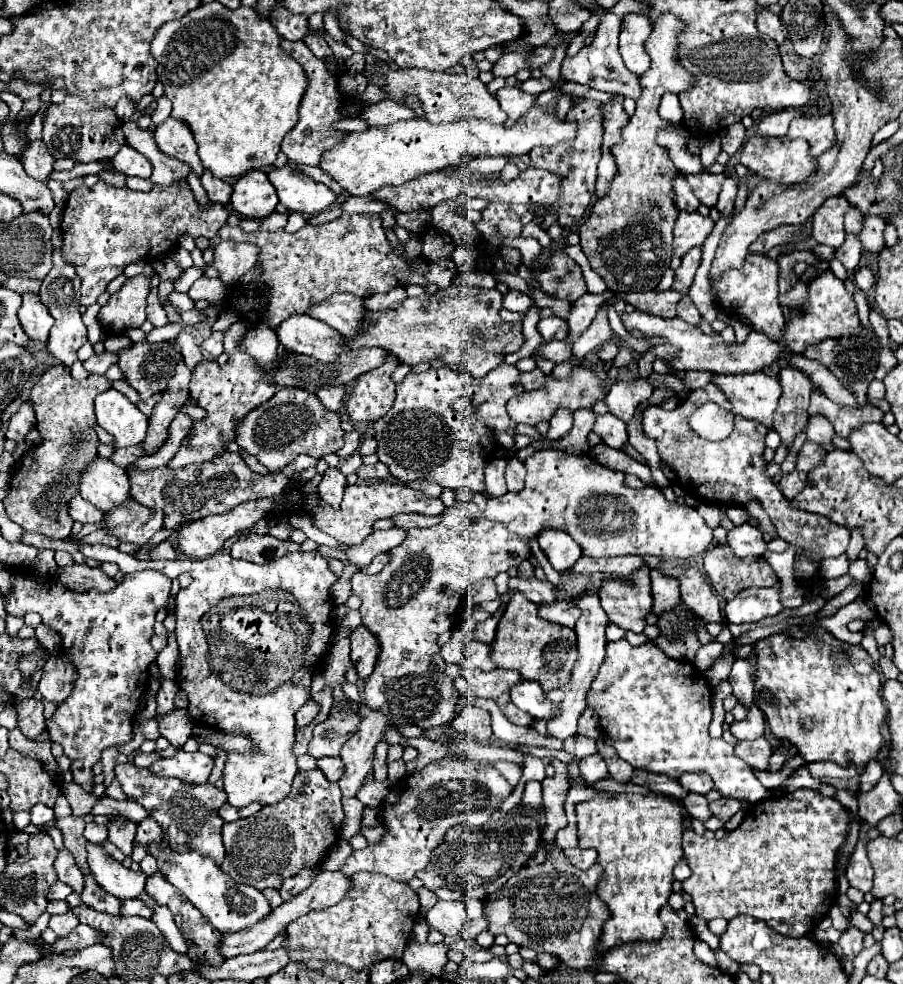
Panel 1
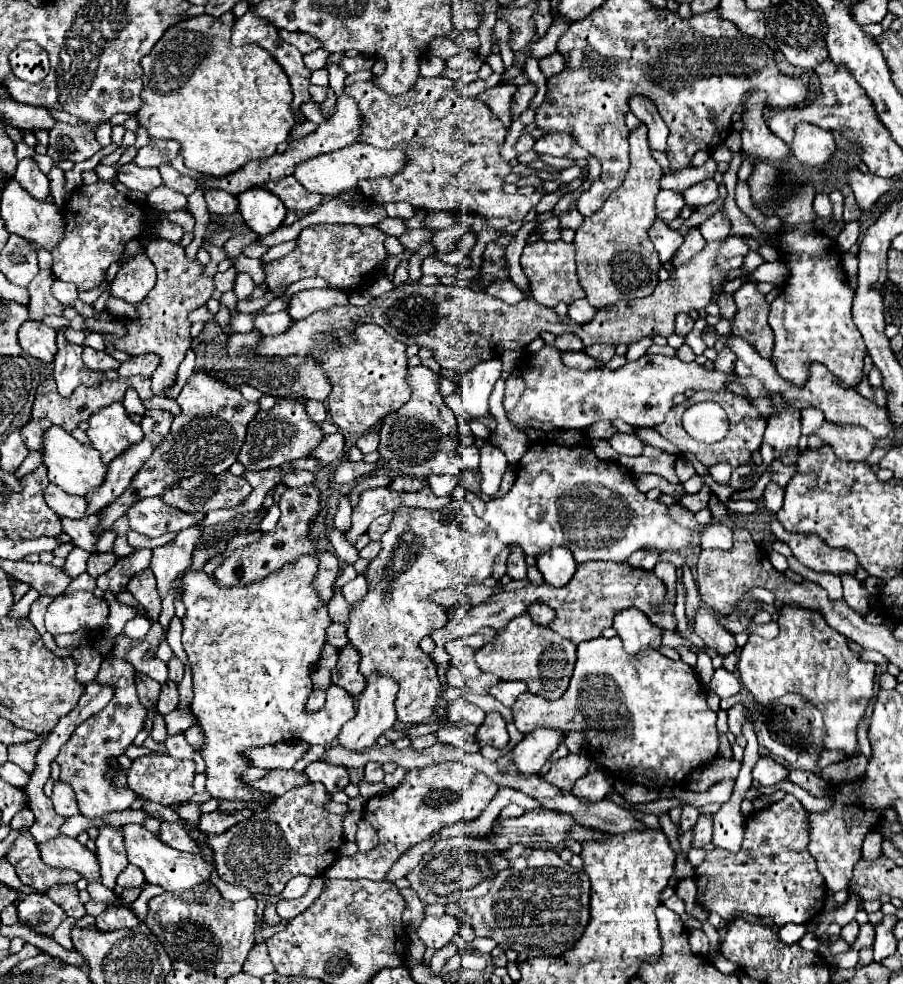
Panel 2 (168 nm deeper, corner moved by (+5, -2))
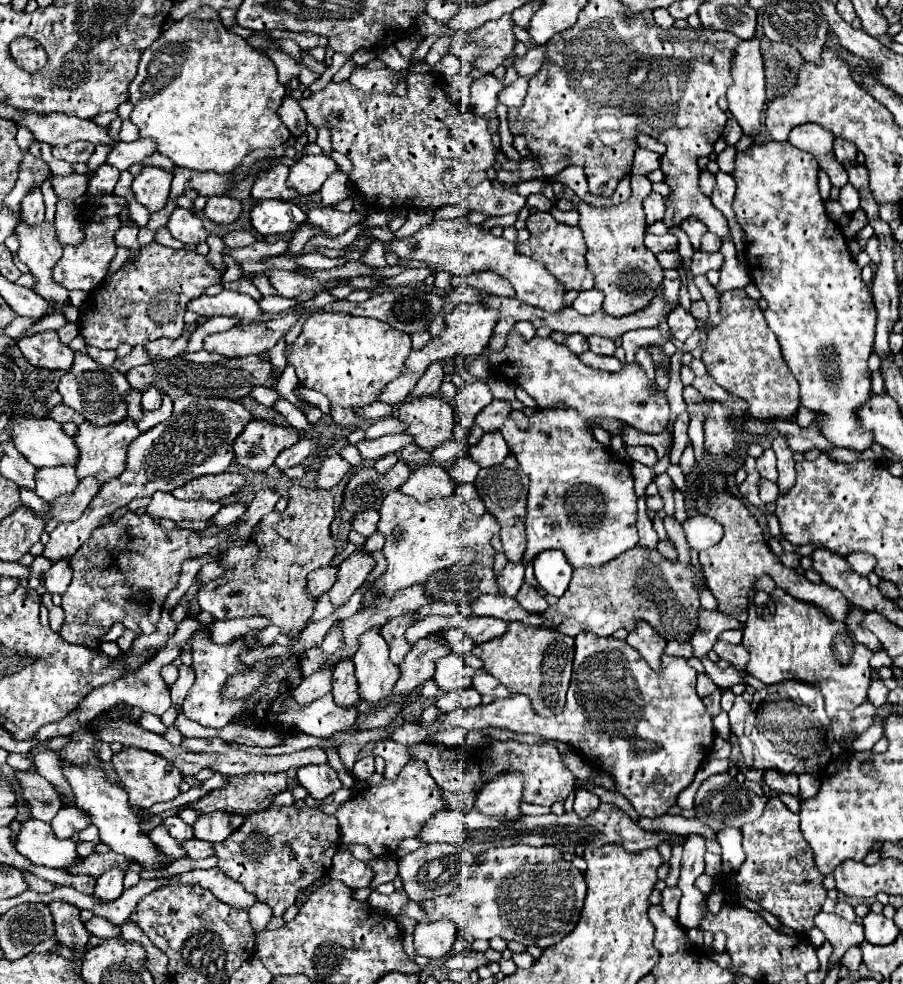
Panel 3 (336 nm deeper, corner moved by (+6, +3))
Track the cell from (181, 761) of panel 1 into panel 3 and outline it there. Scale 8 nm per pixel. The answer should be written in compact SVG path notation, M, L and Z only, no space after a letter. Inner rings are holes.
M124 747L120 753L116 753L112 757L112 763L116 767L116 773L120 775L120 781L128 789L130 805L136 805L140 809L148 809L156 803L172 801L180 795L180 783L182 783L180 769L172 761L166 761L164 757L160 757L156 753L136 749L136 747Z

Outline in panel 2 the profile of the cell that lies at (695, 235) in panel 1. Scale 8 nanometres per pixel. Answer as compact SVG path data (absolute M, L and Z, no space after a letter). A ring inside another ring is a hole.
M661 220L653 222L653 228L649 230L649 238L653 240L653 246L659 252L659 260L663 264L671 260L671 256L675 254L675 250L681 246L681 240L683 240L683 236L677 230L669 228Z

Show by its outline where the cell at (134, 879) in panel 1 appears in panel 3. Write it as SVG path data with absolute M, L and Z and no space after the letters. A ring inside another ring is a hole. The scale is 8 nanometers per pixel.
M28 819L26 823L22 823L15 847L28 861L44 867L62 869L78 859L76 841L56 839L50 823L38 819Z

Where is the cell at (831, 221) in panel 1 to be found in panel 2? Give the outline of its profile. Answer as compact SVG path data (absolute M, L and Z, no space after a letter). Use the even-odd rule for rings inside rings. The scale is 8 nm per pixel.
M819 192L815 196L815 204L813 206L815 206L817 216L821 216L821 218L831 216L831 200L829 200L829 194L827 192Z

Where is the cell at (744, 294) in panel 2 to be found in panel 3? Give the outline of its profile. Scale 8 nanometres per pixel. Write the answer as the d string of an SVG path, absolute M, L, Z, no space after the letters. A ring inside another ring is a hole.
M732 289L720 297L722 323L708 331L708 343L702 361L716 383L728 393L750 405L750 415L758 421L776 417L792 417L800 407L798 383L782 359L778 339L766 325L758 301L748 297L744 289Z

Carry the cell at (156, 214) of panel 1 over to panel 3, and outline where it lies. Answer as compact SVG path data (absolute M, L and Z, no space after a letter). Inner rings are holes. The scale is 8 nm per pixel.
M78 217L80 221L80 231L84 233L84 241L80 245L64 245L64 255L60 257L60 261L54 265L52 269L52 277L58 285L70 289L82 289L82 291L92 291L96 289L106 271L110 261L116 255L116 243L114 243L114 235L120 229L120 219L118 217L104 217L100 221L90 221L84 217Z

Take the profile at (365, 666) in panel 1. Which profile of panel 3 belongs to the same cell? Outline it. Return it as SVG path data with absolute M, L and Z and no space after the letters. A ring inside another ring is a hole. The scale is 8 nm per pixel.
M342 659L332 667L332 695L340 707L356 705L360 697L356 695L356 677L352 659Z

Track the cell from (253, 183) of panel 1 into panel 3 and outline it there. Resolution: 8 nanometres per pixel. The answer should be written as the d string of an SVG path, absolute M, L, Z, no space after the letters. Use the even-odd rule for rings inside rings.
M264 199L254 203L250 219L260 235L280 235L294 231L302 221L306 221L306 215L292 201Z

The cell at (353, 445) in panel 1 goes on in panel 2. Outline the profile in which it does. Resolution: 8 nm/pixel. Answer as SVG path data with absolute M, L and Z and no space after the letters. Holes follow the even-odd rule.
M331 434L331 436L325 436L321 440L321 444L313 450L313 456L315 460L319 460L321 464L331 464L331 462L337 462L341 456L343 456L343 448L345 448L345 438L343 434Z

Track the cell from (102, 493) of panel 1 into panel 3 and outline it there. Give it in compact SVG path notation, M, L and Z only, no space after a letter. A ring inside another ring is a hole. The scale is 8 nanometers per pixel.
M20 415L12 431L16 449L38 469L42 467L76 467L80 451L62 425L54 419L34 419L32 415Z

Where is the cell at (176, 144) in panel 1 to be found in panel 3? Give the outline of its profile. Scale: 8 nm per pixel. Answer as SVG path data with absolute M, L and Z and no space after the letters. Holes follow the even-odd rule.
M138 139L138 141L132 141L132 143L120 141L120 143L116 143L116 147L112 147L106 161L110 165L114 165L116 169L126 171L152 153L156 153L156 141L154 139Z

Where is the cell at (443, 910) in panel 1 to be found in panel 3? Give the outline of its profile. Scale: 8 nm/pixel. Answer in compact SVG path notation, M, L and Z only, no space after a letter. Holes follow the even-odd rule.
M440 919L434 923L418 923L414 931L414 949L418 955L442 959L448 955L454 937L456 927L448 919Z

